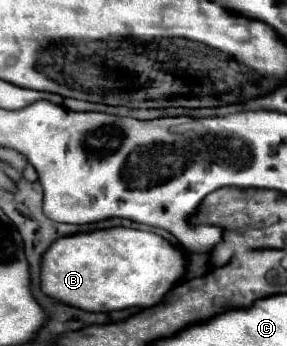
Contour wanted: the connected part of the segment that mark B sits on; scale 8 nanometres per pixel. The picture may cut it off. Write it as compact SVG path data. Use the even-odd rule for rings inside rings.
M125 227L59 237L41 257L41 291L65 305L93 313L153 307L185 273L181 255L161 235Z

